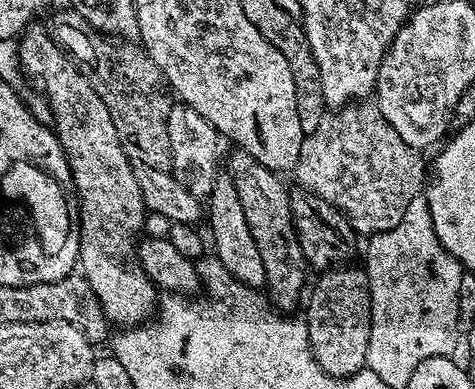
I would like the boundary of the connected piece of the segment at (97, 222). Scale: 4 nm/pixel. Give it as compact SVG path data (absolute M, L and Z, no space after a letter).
M31 25L22 32L17 45L22 75L30 81L35 79L39 83L37 86L41 88L50 103L54 115L52 130L58 136L74 178L74 194L78 196L78 224L80 225L77 266L88 281L88 285L92 285L92 293L100 301L107 320L111 324L119 323L119 328L122 329L137 327L155 314L160 302L160 291L138 263L138 245L148 212L144 203L144 193L140 189L140 181L134 172L135 164L122 148L122 142L116 133L116 125L112 125L112 117L104 101L96 97L96 89L92 89L92 85L82 75L78 64L50 36L49 30L45 26Z

